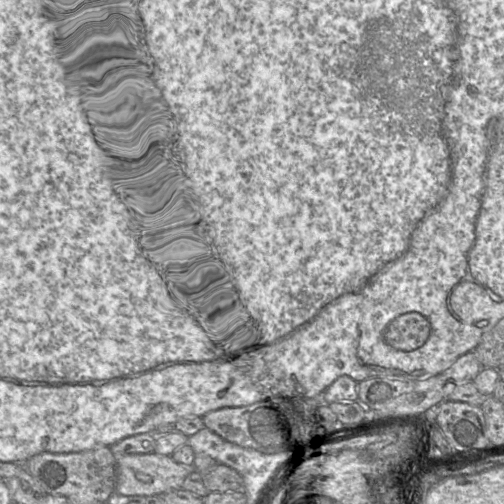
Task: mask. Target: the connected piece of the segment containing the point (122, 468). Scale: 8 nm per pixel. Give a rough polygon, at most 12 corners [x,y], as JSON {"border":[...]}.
{"border":[[155,452],[115,455],[116,492],[182,489],[193,467]]}

